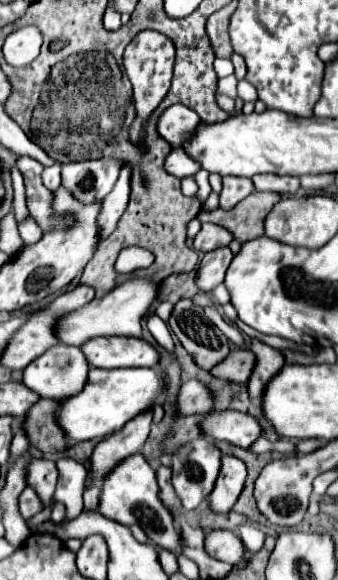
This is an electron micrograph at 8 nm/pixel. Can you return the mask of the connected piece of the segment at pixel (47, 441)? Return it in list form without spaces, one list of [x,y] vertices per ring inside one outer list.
[[[42,398],[26,412],[24,430],[30,438],[30,444],[40,448],[42,452],[60,454],[72,446],[72,442],[64,438],[64,432],[58,426],[56,418],[58,410],[60,410],[60,400]]]

